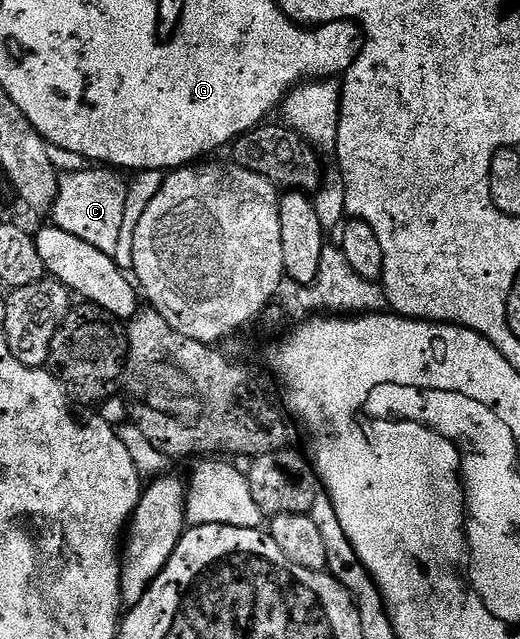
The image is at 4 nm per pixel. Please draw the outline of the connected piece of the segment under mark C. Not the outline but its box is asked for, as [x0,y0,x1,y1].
[50,166,128,251]

